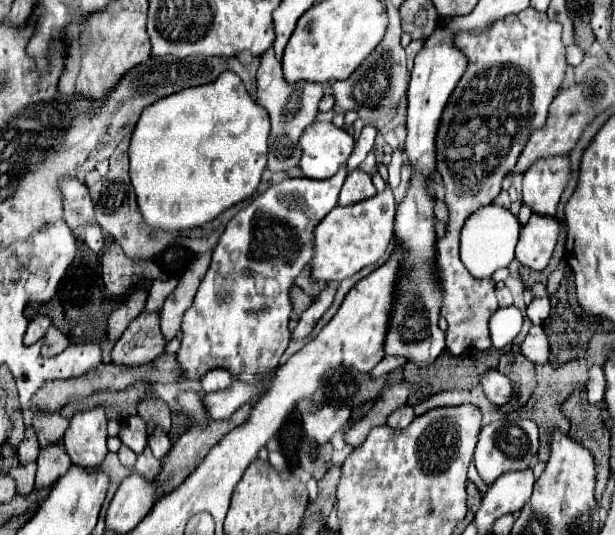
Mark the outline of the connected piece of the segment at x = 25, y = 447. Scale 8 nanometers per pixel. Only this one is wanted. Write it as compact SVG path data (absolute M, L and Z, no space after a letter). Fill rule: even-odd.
M29 426L25 430L25 440L19 444L17 448L17 456L19 456L19 462L21 464L31 464L37 460L39 456L39 442L37 442L37 436L35 436L35 430Z

